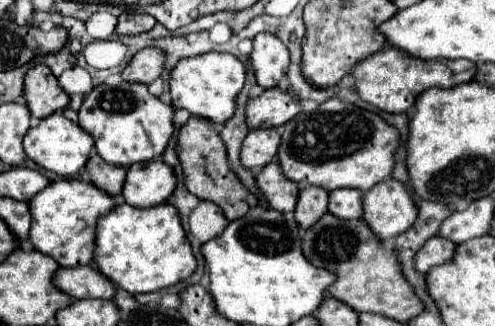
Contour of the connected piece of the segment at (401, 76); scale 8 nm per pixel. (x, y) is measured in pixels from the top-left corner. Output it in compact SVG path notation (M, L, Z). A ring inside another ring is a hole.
M384 47L382 51L366 57L364 61L360 61L352 71L350 77L354 79L352 89L360 95L362 101L374 105L376 109L384 111L384 113L410 113L414 107L414 99L430 87L456 87L462 83L472 81L476 73L476 65L472 61L464 61L464 59L436 59L436 61L422 61L422 59L414 59L408 57L402 51L396 51L394 47Z

